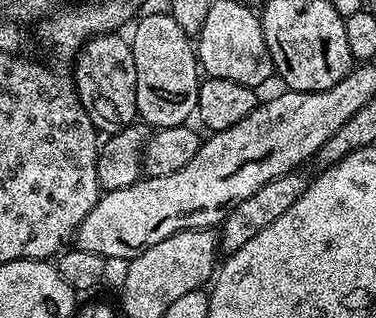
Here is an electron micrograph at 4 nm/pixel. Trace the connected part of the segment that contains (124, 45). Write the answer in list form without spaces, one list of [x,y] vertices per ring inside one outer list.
[[[97,35],[87,42],[76,61],[74,84],[92,126],[101,134],[118,133],[137,120],[136,68],[132,46],[120,35]]]

